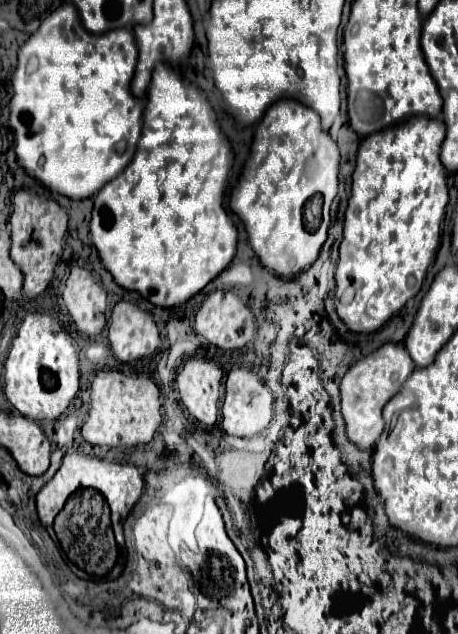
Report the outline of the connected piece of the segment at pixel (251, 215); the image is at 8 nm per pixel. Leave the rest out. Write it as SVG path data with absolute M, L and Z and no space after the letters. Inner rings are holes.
M278 100L256 126L250 156L228 206L242 220L250 248L274 276L294 278L318 258L330 224L330 204L338 192L338 160L338 144L320 128L318 114L296 100ZM314 194L322 194L324 220L316 232L306 232L302 208Z

